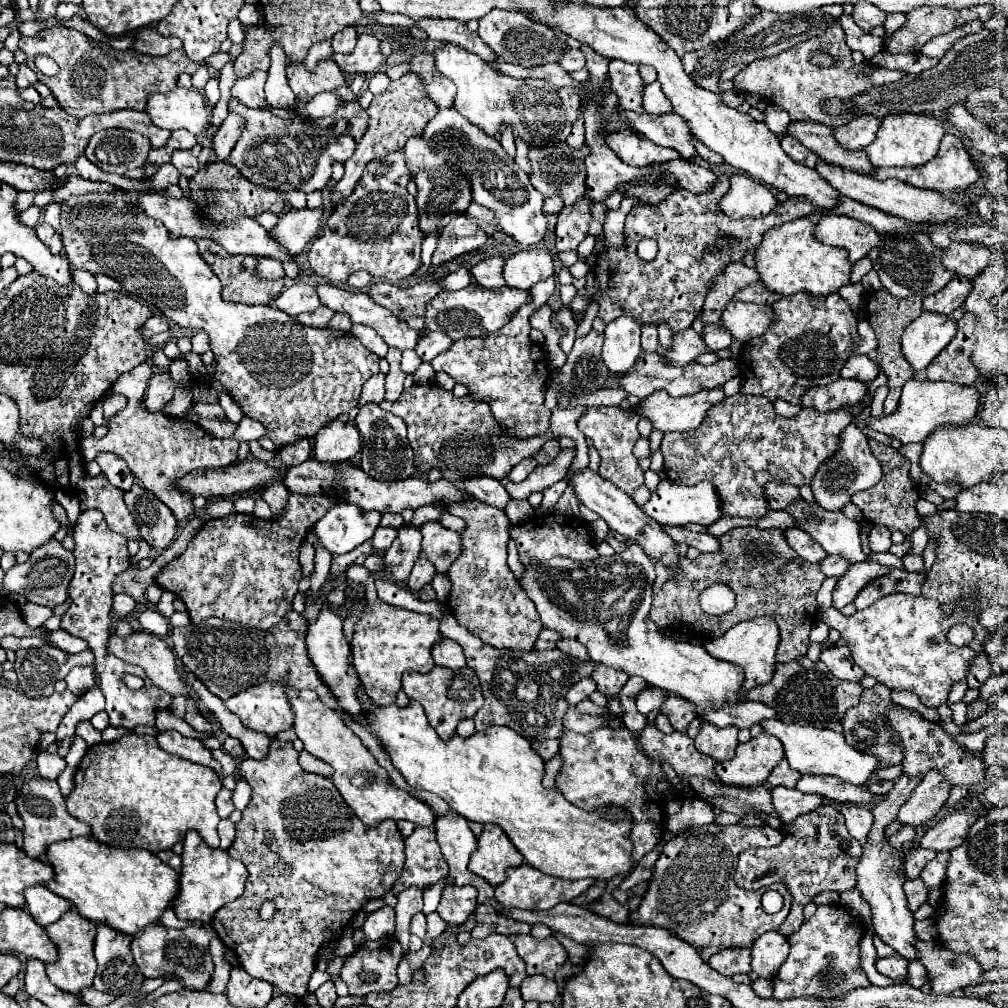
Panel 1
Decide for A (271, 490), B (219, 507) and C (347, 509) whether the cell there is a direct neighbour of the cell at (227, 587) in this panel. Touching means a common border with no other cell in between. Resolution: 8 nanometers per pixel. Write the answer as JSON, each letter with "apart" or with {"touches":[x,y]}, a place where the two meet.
{"A":{"touches":[284,509]},"B":{"touches":[221,516]},"C":{"touches":[324,513]}}

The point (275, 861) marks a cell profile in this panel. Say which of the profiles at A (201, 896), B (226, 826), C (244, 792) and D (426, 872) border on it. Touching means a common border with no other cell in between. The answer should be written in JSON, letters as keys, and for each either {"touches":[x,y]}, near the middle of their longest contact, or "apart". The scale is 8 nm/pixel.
{"A":{"touches":[243,890]},"B":{"touches":[234,837]},"C":{"touches":[251,791]},"D":{"touches":[403,864]}}

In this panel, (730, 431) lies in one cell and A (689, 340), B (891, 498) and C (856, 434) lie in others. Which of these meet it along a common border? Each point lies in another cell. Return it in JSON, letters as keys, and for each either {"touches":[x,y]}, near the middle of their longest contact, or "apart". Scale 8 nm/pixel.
{"A":"apart","B":"apart","C":{"touches":[832,455]}}

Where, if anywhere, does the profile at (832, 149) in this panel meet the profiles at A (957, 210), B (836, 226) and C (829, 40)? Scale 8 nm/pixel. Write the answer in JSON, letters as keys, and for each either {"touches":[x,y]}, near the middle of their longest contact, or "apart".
{"A":{"touches":[844,167]},"B":"apart","C":{"touches":[813,122]}}

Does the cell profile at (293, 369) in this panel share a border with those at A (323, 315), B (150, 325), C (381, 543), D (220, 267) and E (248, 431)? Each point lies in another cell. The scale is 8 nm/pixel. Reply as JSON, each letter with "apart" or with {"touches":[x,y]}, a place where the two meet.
{"A":{"touches":[308,326]},"B":{"touches":[167,319]},"C":"apart","D":{"touches":[221,282]},"E":{"touches":[258,422]}}

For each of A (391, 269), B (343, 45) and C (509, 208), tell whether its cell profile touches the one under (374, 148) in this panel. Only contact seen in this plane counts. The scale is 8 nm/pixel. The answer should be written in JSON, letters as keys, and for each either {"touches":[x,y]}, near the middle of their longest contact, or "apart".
{"A":{"touches":[363,172]},"B":"apart","C":{"touches":[422,129]}}

